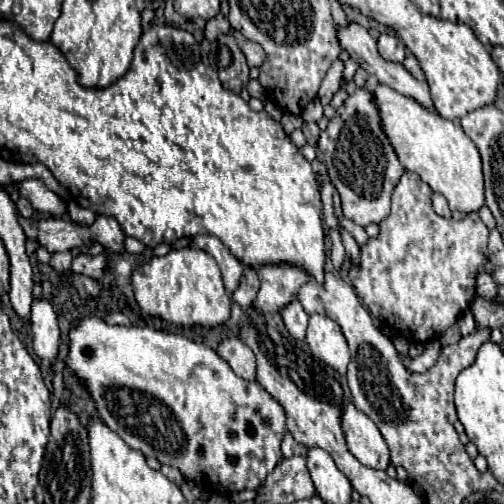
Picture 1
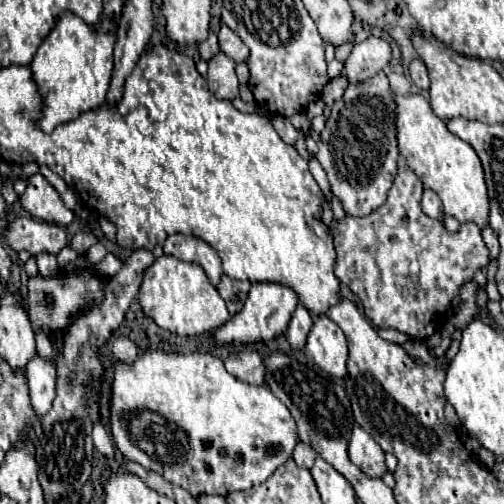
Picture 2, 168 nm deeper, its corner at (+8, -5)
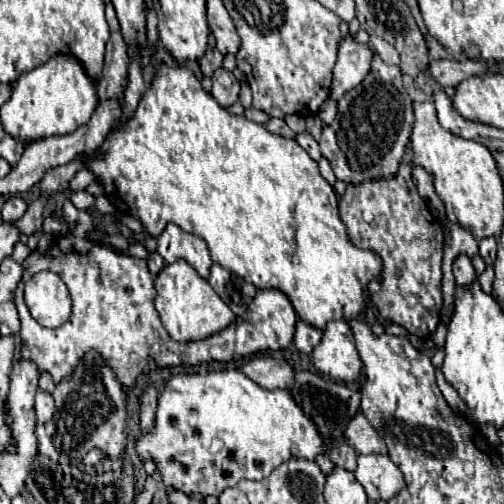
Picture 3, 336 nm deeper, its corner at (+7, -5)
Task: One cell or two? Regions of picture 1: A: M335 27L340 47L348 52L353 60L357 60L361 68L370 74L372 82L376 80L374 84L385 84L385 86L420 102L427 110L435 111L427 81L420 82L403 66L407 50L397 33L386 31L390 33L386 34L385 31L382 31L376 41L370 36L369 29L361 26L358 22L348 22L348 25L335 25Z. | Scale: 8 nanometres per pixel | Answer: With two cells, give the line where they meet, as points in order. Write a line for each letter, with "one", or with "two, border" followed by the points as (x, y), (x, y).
A: two, border (377, 41), (376, 50), (385, 59), (402, 63)

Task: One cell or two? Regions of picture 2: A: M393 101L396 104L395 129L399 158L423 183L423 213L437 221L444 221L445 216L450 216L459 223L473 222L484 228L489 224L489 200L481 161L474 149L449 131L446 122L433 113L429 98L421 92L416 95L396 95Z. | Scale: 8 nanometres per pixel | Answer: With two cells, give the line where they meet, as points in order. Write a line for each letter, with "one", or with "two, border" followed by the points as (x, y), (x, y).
A: two, border (424, 189), (429, 188), (439, 198), (445, 215)

